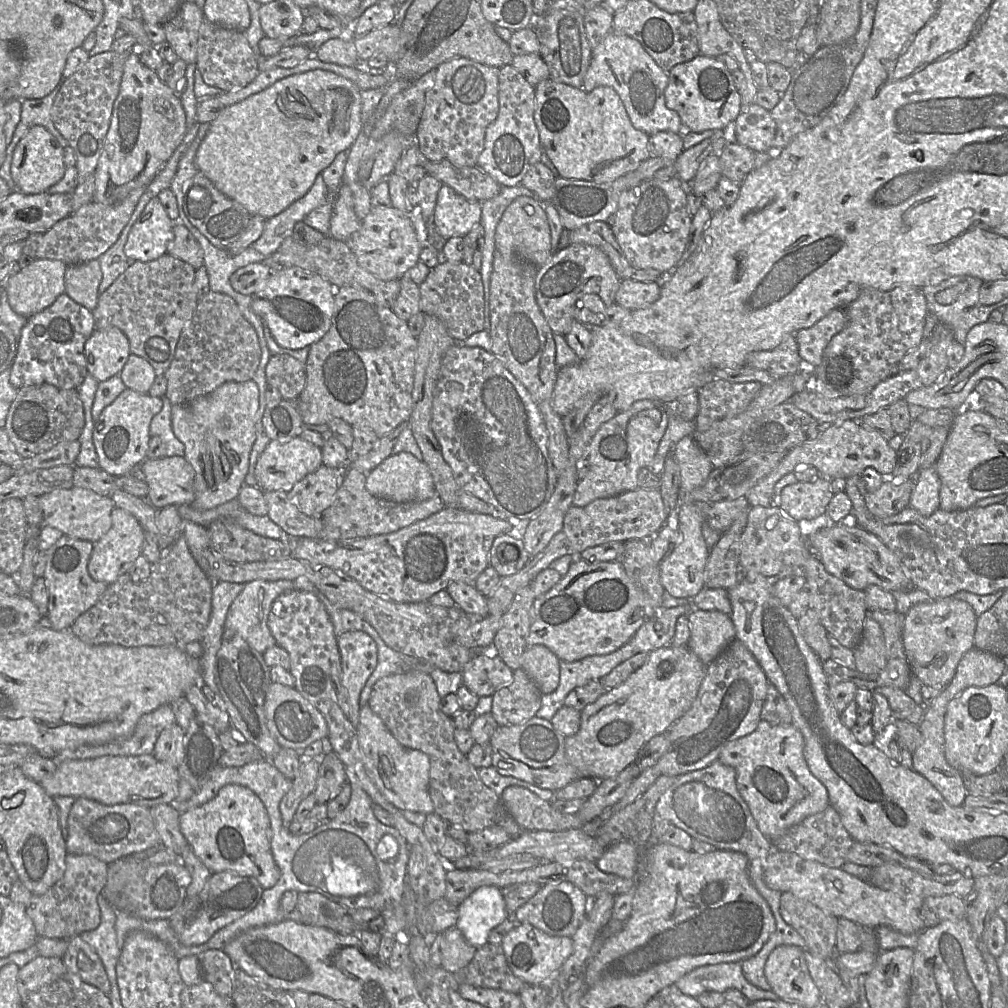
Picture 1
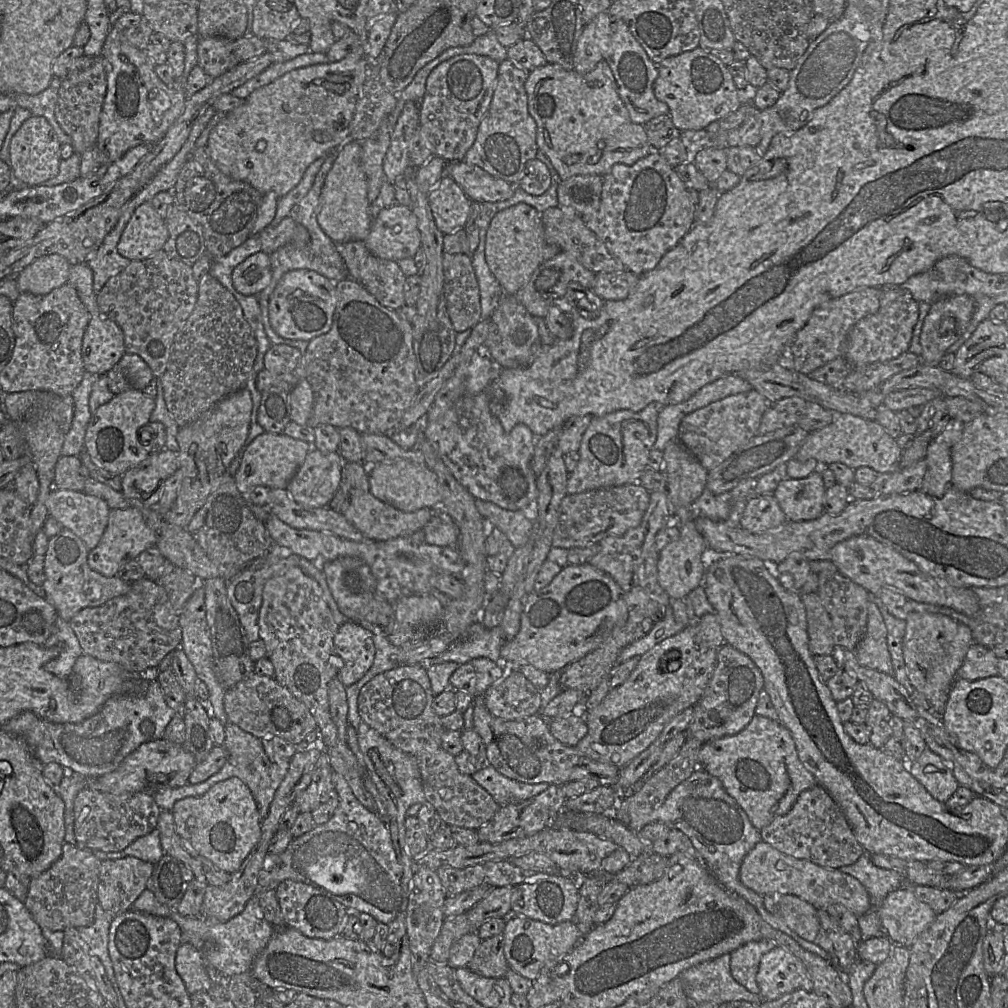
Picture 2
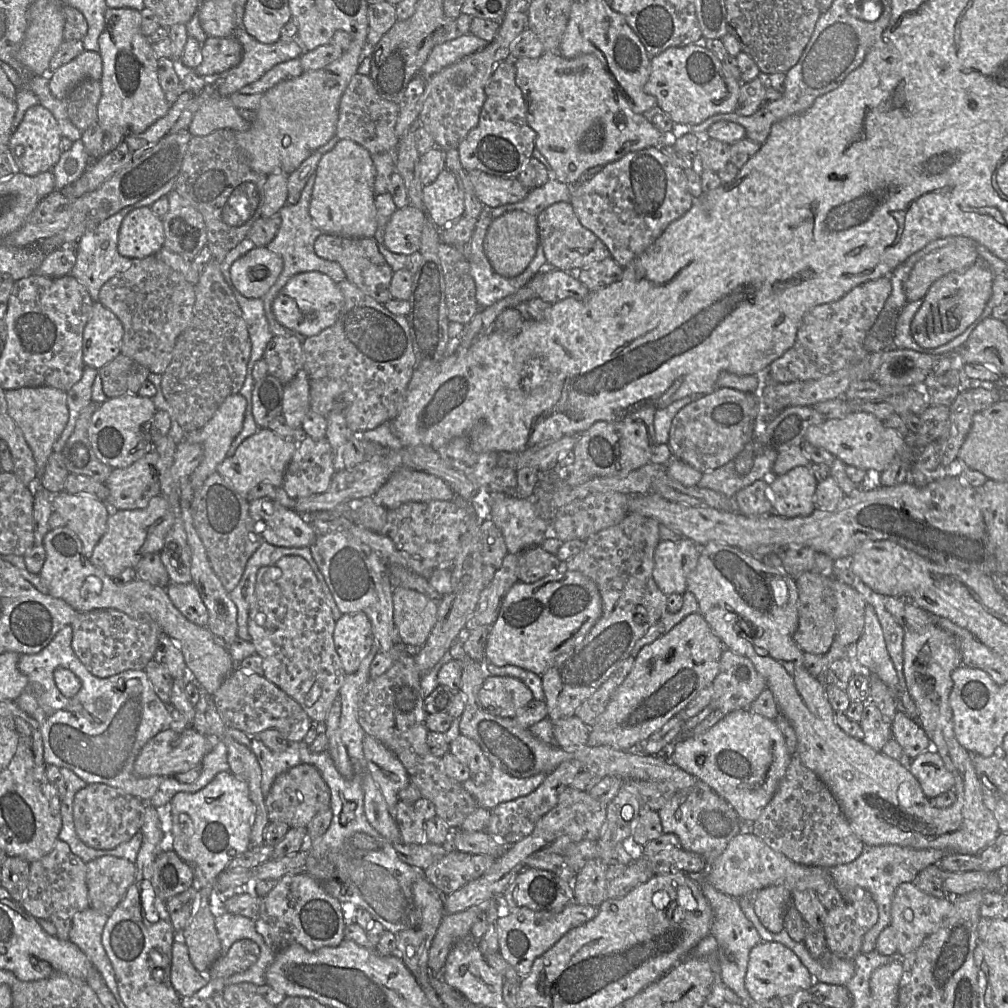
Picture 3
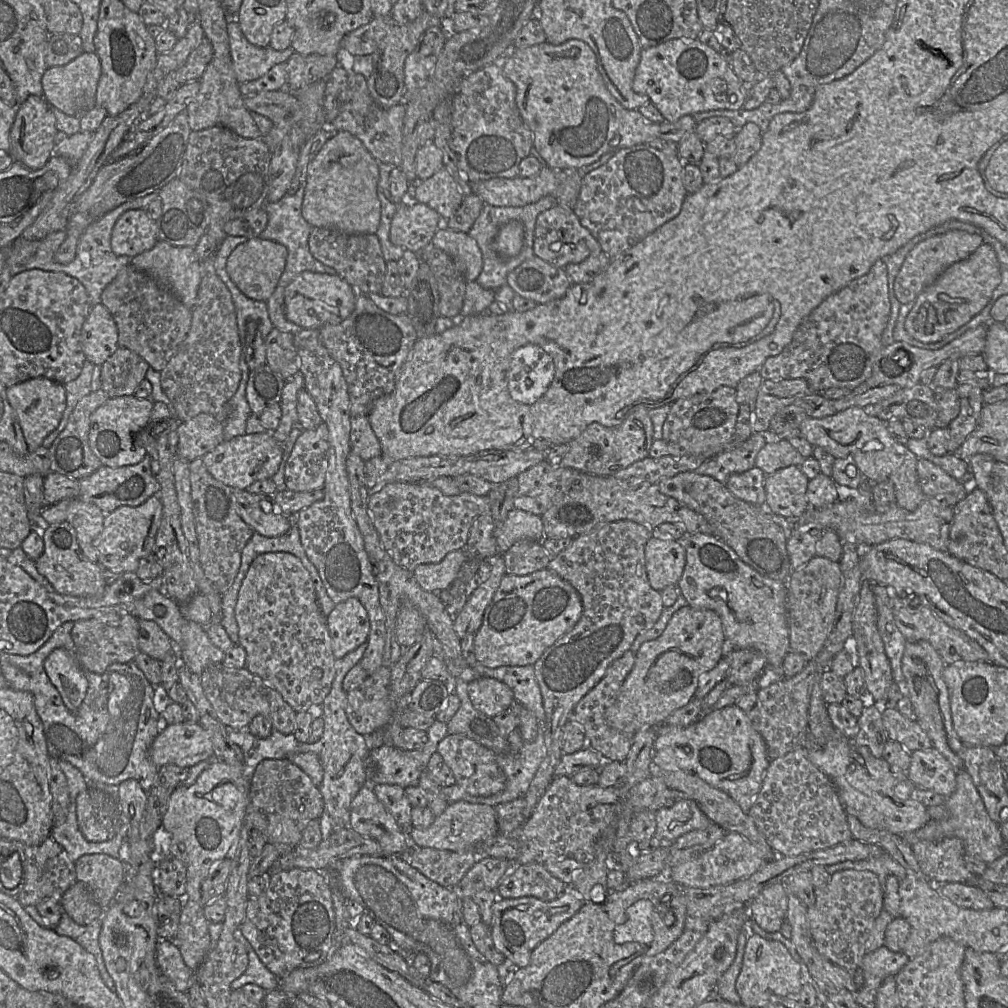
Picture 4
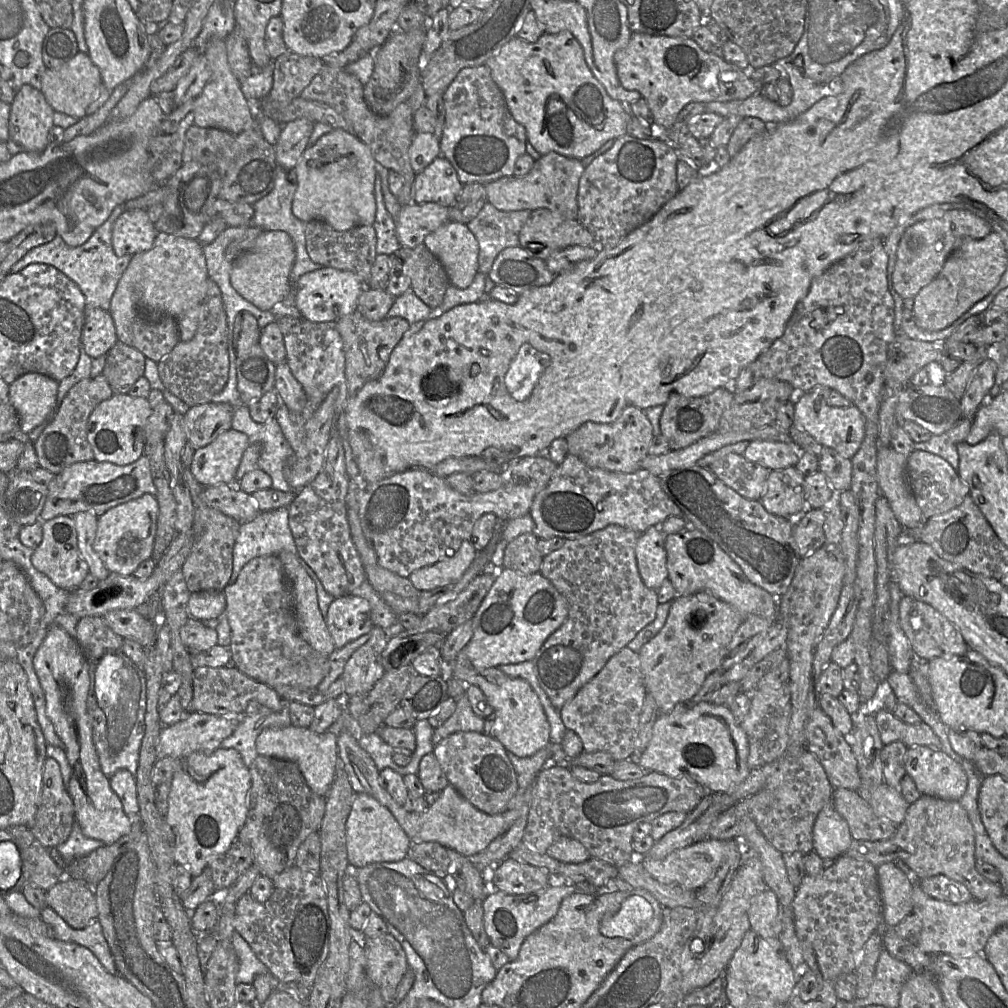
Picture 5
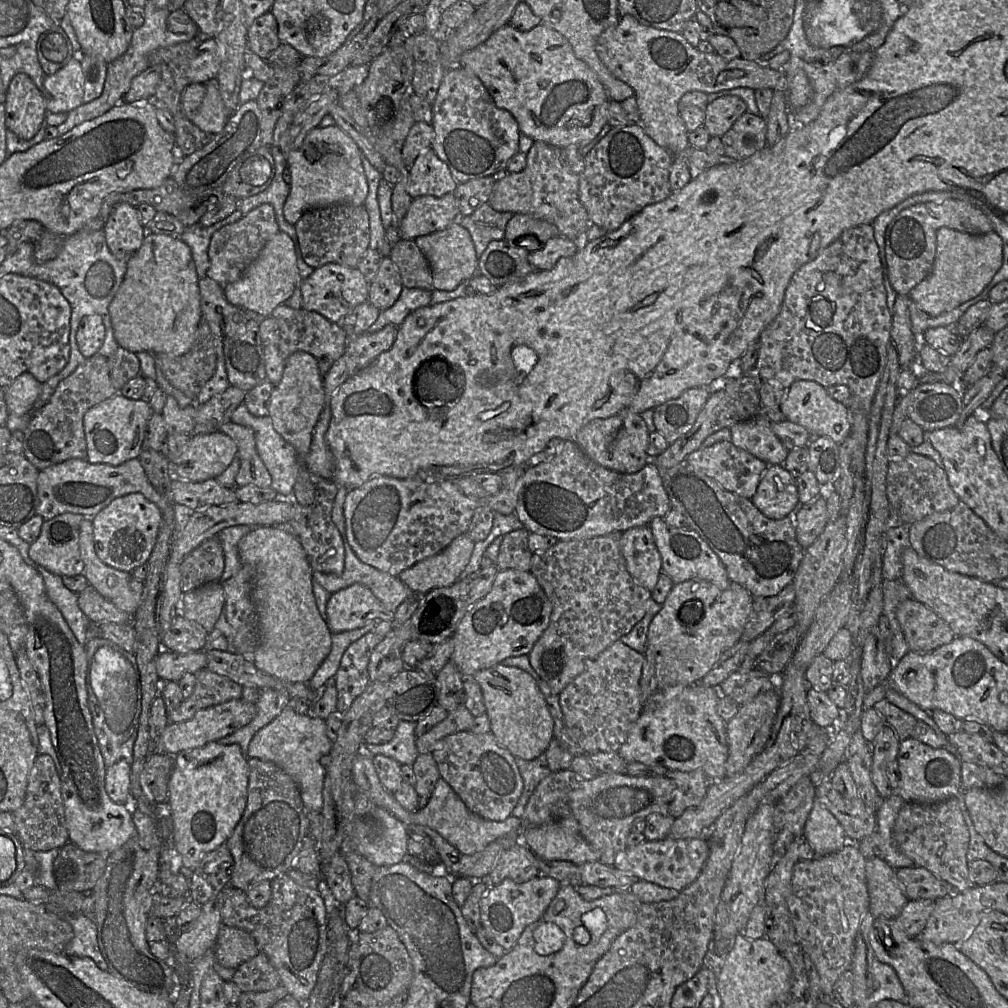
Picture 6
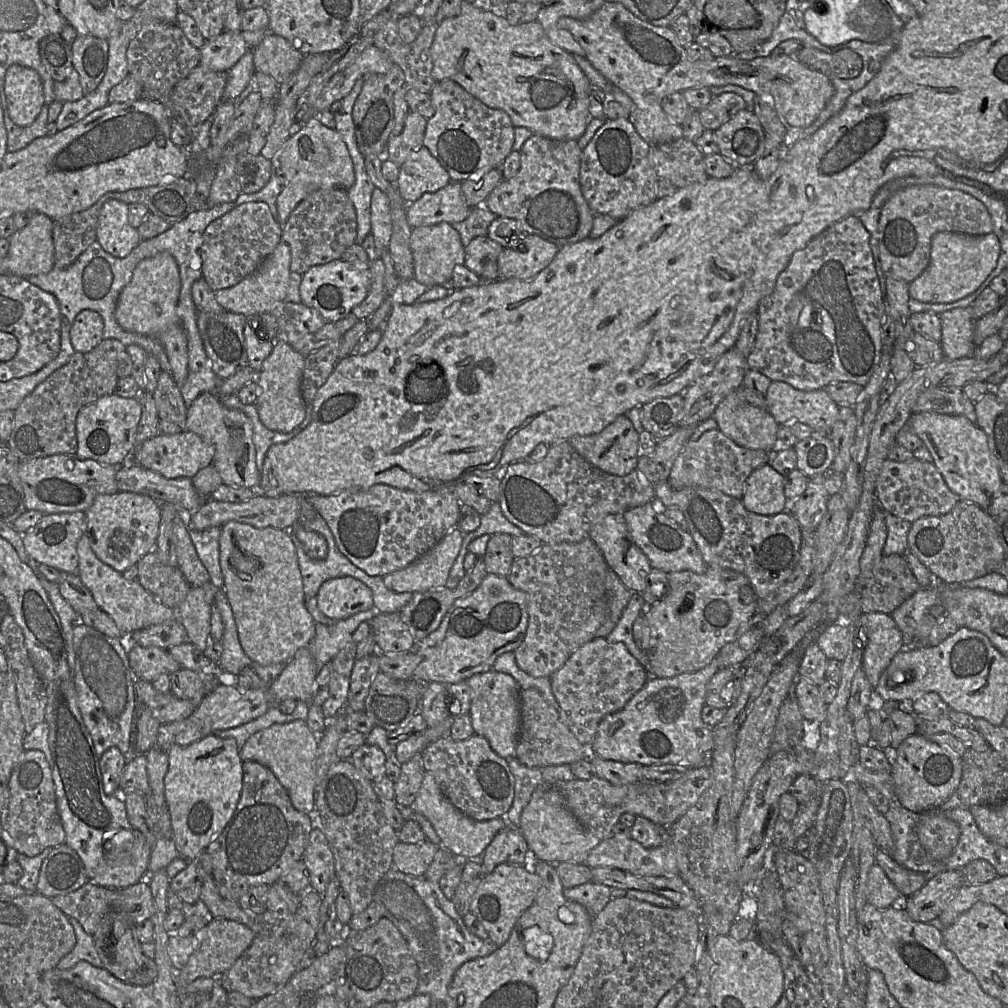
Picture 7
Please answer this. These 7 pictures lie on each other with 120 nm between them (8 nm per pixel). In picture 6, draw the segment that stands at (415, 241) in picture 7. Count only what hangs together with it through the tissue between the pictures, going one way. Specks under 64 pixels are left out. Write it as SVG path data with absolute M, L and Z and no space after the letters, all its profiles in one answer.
M454 221L444 230L417 237L414 241L430 264L434 290L452 291L479 274L471 235L458 221Z

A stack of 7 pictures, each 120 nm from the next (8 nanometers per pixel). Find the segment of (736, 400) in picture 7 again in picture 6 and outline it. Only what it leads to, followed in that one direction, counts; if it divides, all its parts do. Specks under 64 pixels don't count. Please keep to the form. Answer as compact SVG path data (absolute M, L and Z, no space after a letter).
M763 415L729 428L730 442L768 465L783 465L789 450L773 433L771 421Z

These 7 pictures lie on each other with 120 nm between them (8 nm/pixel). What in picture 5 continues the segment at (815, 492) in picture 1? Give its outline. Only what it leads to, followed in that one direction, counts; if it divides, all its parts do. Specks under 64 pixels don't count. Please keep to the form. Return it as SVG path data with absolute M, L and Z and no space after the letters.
M795 466L770 471L760 500L766 511L775 516L792 518L795 526L795 518L808 509L804 496L804 478Z

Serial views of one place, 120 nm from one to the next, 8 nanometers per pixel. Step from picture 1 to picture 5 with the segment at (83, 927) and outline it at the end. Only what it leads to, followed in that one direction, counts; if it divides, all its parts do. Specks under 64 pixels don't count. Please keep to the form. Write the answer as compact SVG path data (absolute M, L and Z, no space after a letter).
M14 825L7 830L14 836L21 856L21 876L15 885L18 891L25 886L47 891L65 876L65 869L51 857L50 848L43 846L29 827Z

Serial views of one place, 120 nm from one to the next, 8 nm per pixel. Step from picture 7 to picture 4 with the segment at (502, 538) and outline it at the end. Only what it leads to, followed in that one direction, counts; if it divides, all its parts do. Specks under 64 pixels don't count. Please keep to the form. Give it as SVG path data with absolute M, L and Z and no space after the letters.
M520 540L504 554L505 571L508 575L524 576L546 569L552 559L540 541Z

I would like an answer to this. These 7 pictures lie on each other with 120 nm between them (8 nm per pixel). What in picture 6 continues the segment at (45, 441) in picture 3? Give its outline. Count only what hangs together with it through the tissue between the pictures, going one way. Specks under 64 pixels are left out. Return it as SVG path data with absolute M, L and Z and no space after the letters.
M23 373L5 388L9 413L24 415L31 411L42 391L42 383L33 375Z

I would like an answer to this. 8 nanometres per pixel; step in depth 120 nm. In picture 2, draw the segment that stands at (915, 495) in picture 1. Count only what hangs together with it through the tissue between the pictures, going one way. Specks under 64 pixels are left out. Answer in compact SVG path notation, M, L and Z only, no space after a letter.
M950 418L944 429L933 438L924 457L927 469L919 490L939 498L952 486L951 449L960 439L964 426L964 422Z

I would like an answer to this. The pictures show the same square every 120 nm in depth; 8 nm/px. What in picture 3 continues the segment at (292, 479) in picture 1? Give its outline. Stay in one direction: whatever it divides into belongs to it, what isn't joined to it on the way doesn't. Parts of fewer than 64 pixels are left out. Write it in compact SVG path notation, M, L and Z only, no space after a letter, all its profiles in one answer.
M259 429L238 446L233 456L227 456L217 466L216 472L242 496L246 496L253 487L261 482L280 488L287 466L297 446L298 443L292 439L278 436L269 429Z

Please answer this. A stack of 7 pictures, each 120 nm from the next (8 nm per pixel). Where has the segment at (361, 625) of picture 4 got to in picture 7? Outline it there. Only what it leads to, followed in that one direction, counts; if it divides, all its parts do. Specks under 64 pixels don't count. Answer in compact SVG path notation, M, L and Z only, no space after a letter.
M352 576L326 580L316 598L320 611L335 621L374 608L372 590Z

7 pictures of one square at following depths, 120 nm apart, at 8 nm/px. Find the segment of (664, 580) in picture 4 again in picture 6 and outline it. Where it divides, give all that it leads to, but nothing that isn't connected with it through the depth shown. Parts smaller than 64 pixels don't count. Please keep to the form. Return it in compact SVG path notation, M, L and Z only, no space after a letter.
M649 526L622 532L620 545L630 575L637 584L652 591L662 573L662 559Z

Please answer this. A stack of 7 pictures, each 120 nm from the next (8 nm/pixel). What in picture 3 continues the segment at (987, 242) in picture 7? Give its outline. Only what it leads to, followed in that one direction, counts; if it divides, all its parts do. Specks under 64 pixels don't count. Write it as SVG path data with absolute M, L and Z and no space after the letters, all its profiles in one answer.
M981 260L964 272L952 272L939 278L930 286L911 321L913 339L923 348L936 348L963 333L982 314L992 296L992 284L992 270Z

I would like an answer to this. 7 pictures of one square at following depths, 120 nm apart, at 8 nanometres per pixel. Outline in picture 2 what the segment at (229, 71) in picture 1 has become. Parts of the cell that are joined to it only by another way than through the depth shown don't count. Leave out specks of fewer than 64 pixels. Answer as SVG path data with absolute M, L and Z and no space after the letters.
M202 37L198 41L198 65L216 78L240 64L234 52L235 40L223 37Z

